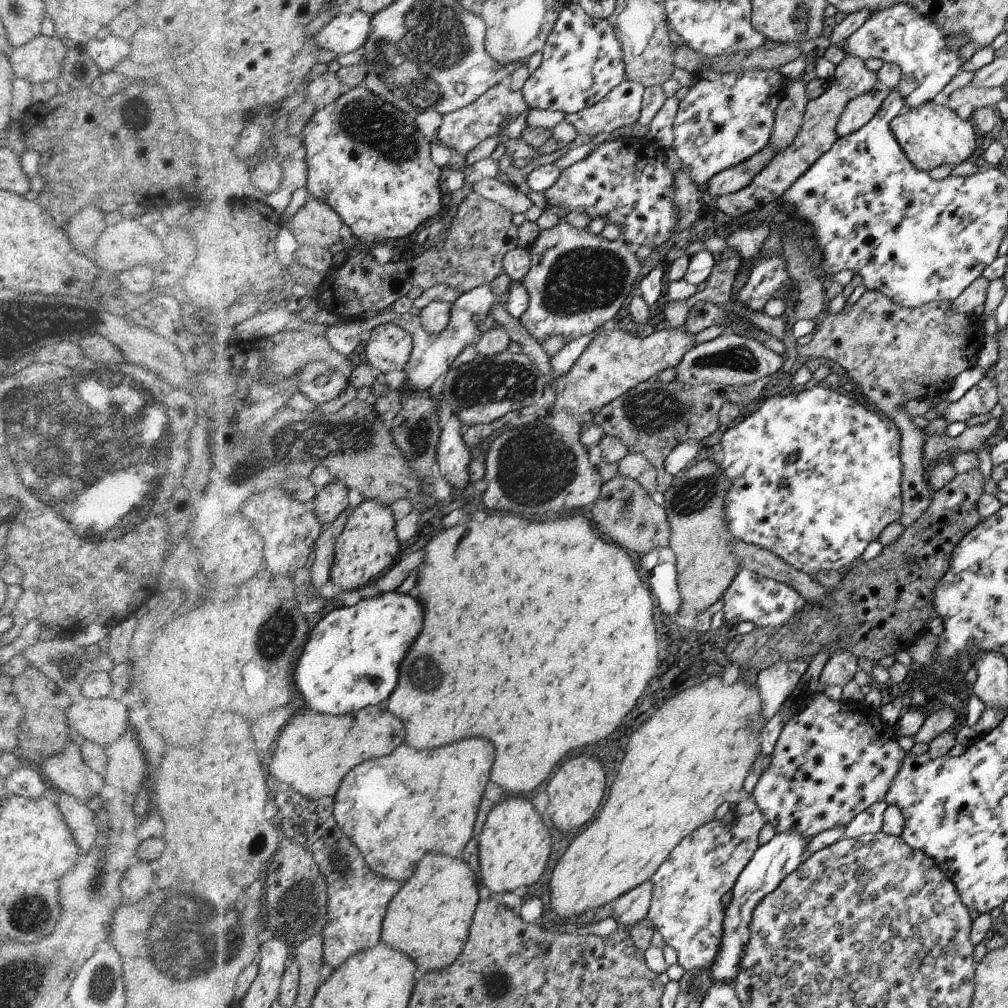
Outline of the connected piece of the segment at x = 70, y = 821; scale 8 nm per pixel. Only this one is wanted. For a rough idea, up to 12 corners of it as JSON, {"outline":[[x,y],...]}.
{"outline":[[70,793],[58,808],[84,856],[97,838],[96,814]]}

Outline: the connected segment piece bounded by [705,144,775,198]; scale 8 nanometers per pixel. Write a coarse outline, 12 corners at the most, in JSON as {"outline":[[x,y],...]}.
{"outline":[[774,148],[731,167],[708,182],[707,198],[743,190],[768,166]]}

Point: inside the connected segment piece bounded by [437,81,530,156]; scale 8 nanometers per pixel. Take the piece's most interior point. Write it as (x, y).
(463, 130)

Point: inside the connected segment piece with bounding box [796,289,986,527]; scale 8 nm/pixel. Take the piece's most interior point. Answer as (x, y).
(895, 354)

